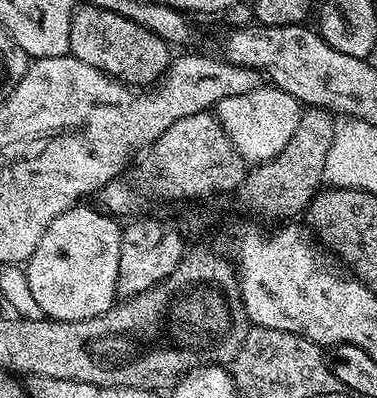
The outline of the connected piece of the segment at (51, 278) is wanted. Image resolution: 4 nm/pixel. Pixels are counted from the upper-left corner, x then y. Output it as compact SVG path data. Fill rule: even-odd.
M77 206L58 214L38 250L28 259L26 271L34 305L50 320L85 320L106 314L117 303L118 260L122 254L121 221L96 208Z

